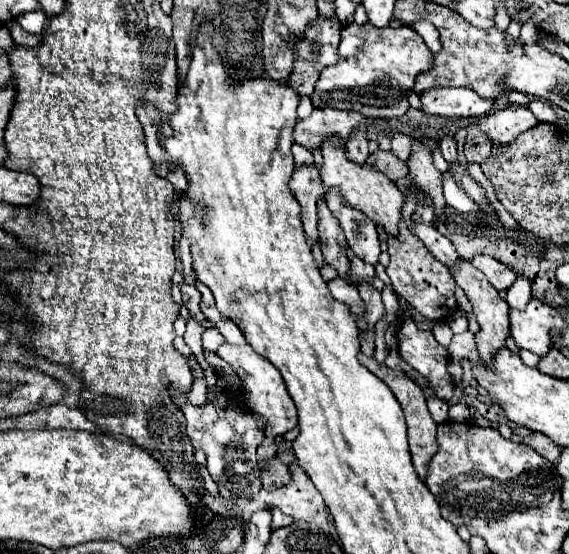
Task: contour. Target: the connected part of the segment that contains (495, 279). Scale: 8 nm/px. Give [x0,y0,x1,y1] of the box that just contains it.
[472,256,516,290]

